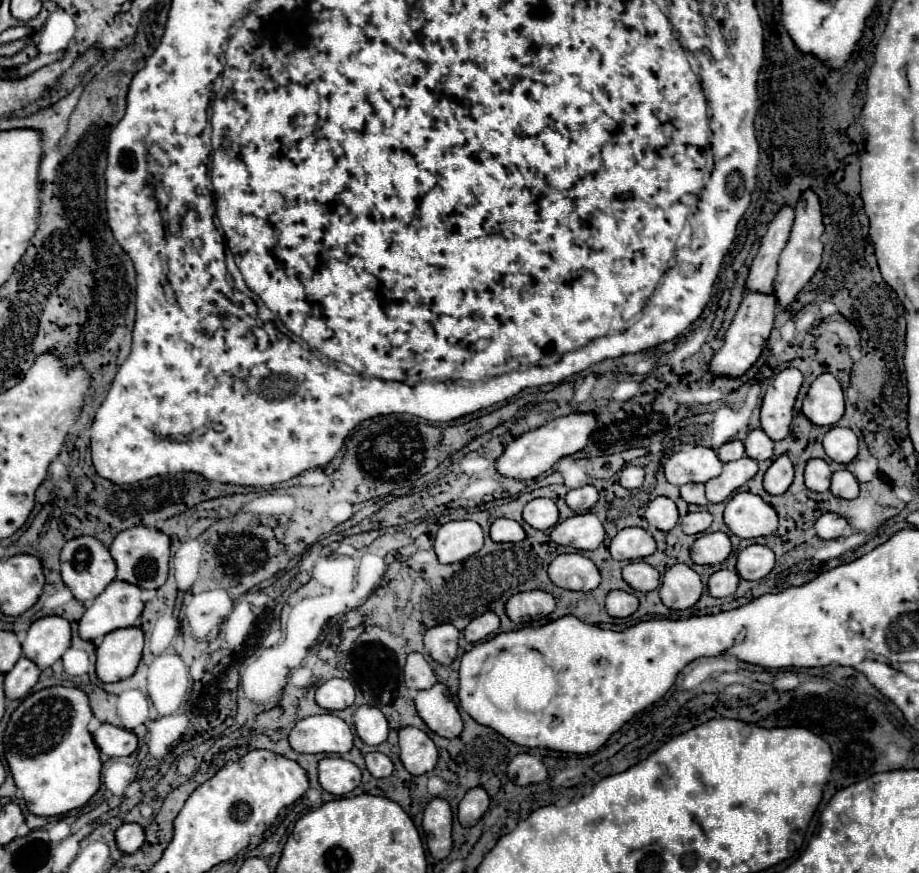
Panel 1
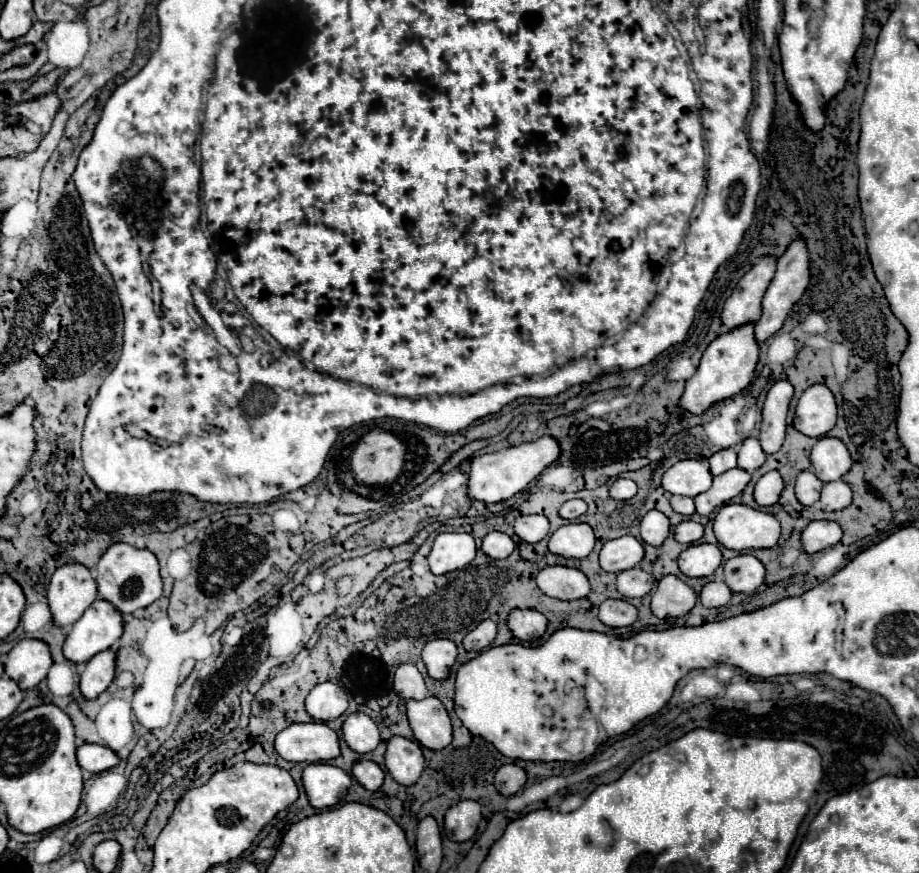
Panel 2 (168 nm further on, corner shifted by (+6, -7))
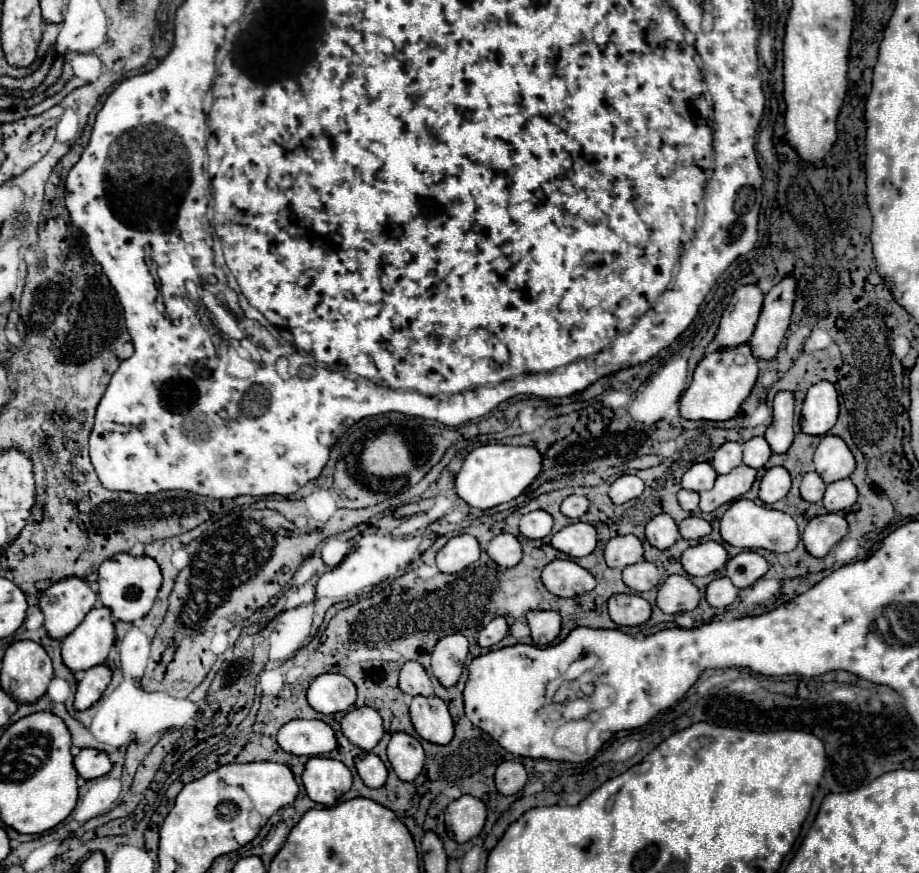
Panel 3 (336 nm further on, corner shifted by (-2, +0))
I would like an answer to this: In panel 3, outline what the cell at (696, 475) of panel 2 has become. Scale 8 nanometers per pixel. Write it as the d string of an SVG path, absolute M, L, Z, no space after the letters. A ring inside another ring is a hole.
M702 462L702 464L694 464L684 476L682 476L682 488L686 490L694 490L694 492L704 492L704 490L710 490L714 486L714 480L716 480L716 470Z

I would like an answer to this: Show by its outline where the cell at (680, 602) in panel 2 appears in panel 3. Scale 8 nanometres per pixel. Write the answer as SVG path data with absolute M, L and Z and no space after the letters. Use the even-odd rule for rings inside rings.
M668 576L658 590L658 608L664 614L688 612L698 606L700 592L688 576Z

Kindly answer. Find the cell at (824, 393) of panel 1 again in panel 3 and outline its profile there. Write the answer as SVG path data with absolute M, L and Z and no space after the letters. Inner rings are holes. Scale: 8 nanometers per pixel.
M818 382L808 388L802 406L802 432L824 436L838 420L838 392L830 382Z

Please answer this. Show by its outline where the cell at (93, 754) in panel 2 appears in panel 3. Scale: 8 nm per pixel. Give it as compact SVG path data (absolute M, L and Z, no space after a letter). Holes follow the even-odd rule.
M84 748L74 756L74 768L80 778L94 780L94 778L108 774L112 770L112 762L106 752Z

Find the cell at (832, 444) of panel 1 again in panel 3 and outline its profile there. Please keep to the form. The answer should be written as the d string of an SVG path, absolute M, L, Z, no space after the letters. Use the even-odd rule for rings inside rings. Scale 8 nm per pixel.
M826 434L816 448L814 470L826 484L848 478L854 472L854 456L846 442L838 436Z

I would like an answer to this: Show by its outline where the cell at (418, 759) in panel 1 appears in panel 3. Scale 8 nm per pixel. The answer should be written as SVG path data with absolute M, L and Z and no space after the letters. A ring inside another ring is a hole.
M394 732L388 744L388 760L400 780L412 782L424 766L424 748L414 736Z

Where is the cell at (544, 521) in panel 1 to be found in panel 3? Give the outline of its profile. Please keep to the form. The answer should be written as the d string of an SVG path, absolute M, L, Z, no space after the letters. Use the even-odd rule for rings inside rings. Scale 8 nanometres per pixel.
M544 510L528 512L520 518L520 534L530 540L540 540L552 530L552 516Z

